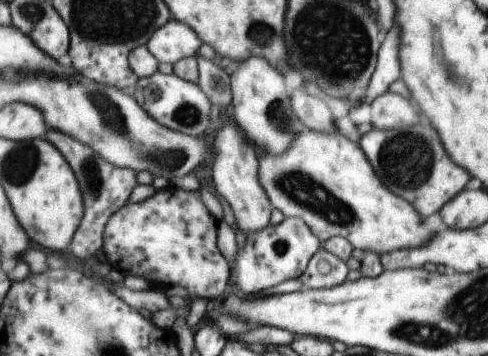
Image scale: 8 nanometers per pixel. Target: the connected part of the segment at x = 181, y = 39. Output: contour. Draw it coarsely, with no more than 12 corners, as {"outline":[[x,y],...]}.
{"outline":[[172,18],[147,47],[160,62],[196,57],[195,29]]}

